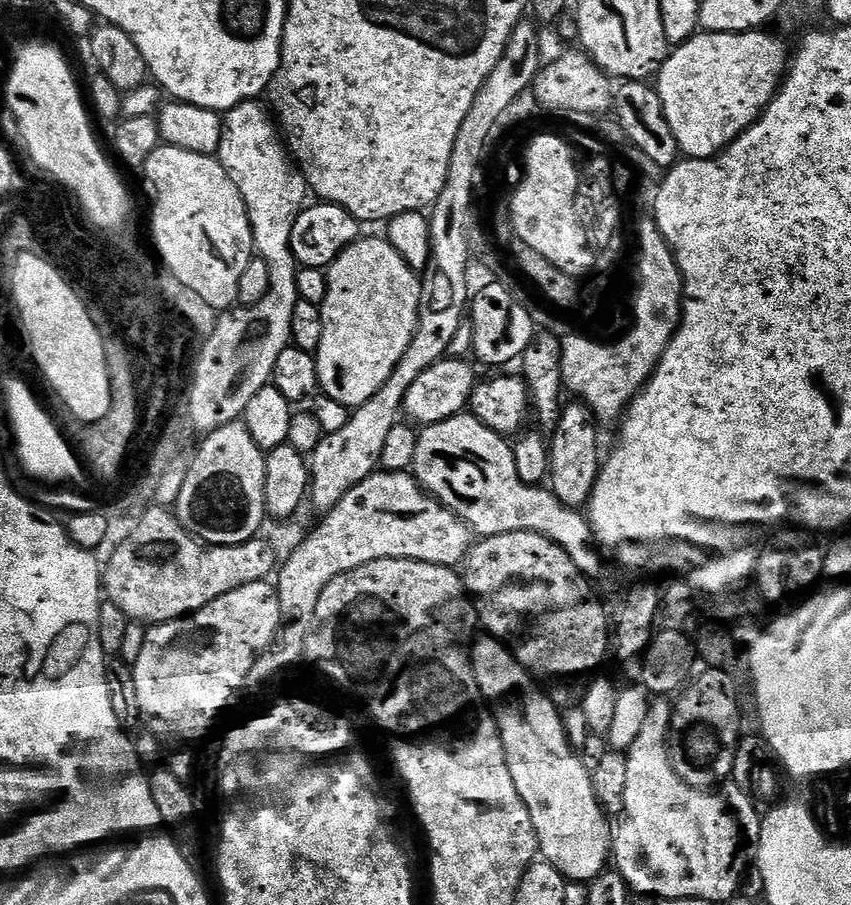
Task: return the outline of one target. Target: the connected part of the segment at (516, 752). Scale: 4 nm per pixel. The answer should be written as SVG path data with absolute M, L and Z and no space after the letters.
M487 634L481 637L470 648L474 678L495 715L502 746L506 750L506 766L510 766L510 778L514 778L518 798L522 798L522 802L526 804L530 822L534 822L534 834L540 843L539 855L569 881L591 882L609 867L613 829L610 827L609 817L594 794L589 765L584 763L577 749L570 746L564 729L564 717L561 709L555 708L557 705L553 697L540 693L541 685L528 675L525 668L516 662L515 656L496 637Z

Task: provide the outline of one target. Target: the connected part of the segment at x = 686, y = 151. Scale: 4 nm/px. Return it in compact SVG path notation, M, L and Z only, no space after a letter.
M757 30L754 32L706 32L697 31L696 35L687 40L685 44L673 47L669 51L668 59L665 60L658 73L658 79L654 87L662 98L662 110L666 110L666 122L670 122L670 130L674 130L674 138L678 142L681 153L689 160L711 160L719 156L725 148L728 148L760 115L768 108L768 103L776 97L780 91L780 85L784 83L785 75L790 67L789 53L784 53L784 48L772 36L767 36L767 31Z

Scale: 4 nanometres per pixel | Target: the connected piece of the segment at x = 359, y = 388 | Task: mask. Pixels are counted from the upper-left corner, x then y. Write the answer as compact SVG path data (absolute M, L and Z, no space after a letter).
M387 238L354 241L326 270L326 298L320 305L322 342L315 352L319 391L355 410L370 402L394 374L416 333L421 277Z

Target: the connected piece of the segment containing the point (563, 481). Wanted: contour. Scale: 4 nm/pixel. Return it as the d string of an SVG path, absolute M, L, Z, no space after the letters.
M583 402L565 403L561 410L557 429L548 446L548 480L550 491L557 496L565 508L583 509L592 496L594 482L600 473L602 451L600 436L596 433L598 421L588 405Z

